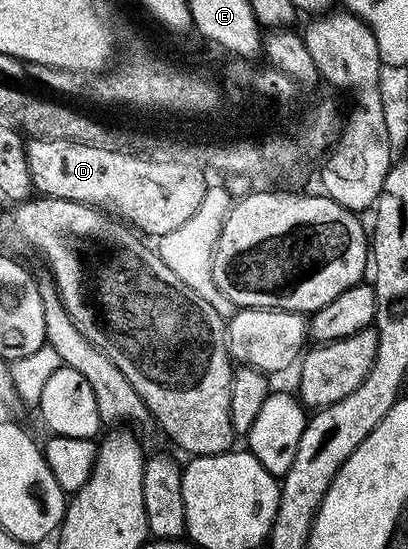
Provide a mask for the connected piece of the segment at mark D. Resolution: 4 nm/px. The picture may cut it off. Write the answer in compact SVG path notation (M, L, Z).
M30 140L27 145L27 160L29 163L29 172L31 174L32 184L46 198L57 198L59 200L69 200L88 203L94 207L100 207L105 211L112 211L122 222L128 223L134 230L140 231L142 234L150 233L153 239L160 239L169 232L183 227L185 223L196 213L196 209L203 203L203 197L207 186L207 179L204 175L202 166L197 163L187 161L188 159L180 159L175 163L170 161L152 161L141 159L139 154L120 153L119 151L101 151L95 146L87 146L83 143L71 143L70 141L34 141Z

